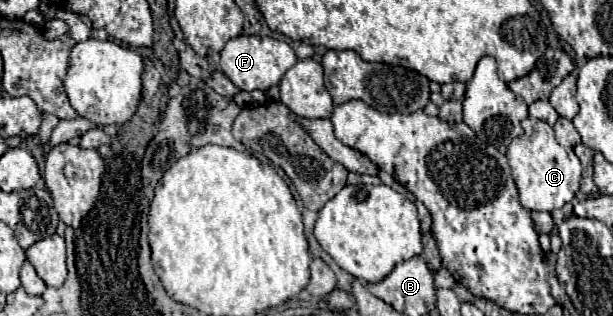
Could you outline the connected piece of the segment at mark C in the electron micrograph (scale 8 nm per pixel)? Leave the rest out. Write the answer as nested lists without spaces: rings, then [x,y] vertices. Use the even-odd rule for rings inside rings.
[[[526,118],[522,122],[522,128],[524,134],[512,140],[512,144],[506,150],[506,158],[512,168],[512,178],[520,192],[520,204],[528,210],[546,210],[546,212],[562,208],[574,198],[574,194],[580,188],[580,176],[582,176],[580,160],[572,148],[564,148],[556,142],[554,130],[546,122]]]

